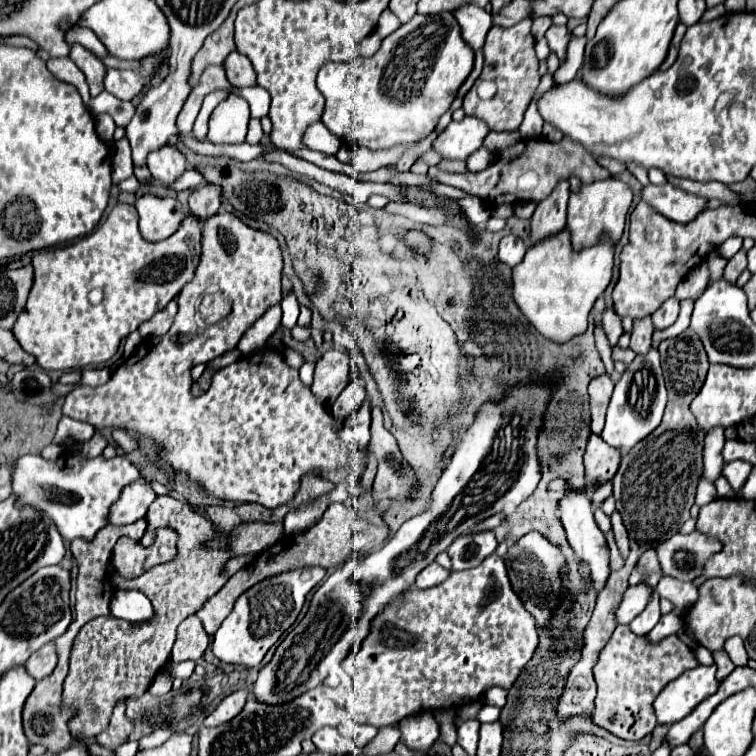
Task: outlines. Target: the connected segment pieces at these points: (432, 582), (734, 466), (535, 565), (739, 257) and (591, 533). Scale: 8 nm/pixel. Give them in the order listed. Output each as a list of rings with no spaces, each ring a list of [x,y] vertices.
[[[432,562],[432,564],[428,564],[428,566],[416,576],[414,586],[416,586],[416,588],[432,588],[432,586],[436,586],[436,584],[442,584],[448,576],[450,576],[450,570],[442,568],[438,562]]]
[[[734,460],[734,462],[724,464],[724,476],[728,478],[728,482],[730,482],[730,486],[734,488],[736,494],[746,484],[746,480],[750,476],[750,470],[752,470],[752,464],[744,462],[744,460]]]
[[[528,532],[514,546],[510,546],[504,562],[508,566],[512,588],[516,590],[516,594],[520,594],[526,610],[536,618],[536,626],[548,626],[550,612],[562,596],[562,582],[558,578],[558,572],[564,568],[564,556],[540,532]]]
[[[740,250],[738,254],[734,254],[734,256],[728,260],[726,270],[724,270],[724,280],[730,282],[730,284],[736,284],[738,276],[744,272],[746,264],[748,264],[748,262],[746,262],[746,250]]]
[[[572,490],[570,494],[566,494],[560,500],[560,520],[562,520],[568,542],[574,548],[578,560],[584,562],[586,568],[590,570],[590,578],[592,578],[594,588],[602,590],[608,582],[608,576],[610,576],[610,548],[608,548],[604,532],[594,522],[594,512],[592,512],[590,498],[582,490]]]

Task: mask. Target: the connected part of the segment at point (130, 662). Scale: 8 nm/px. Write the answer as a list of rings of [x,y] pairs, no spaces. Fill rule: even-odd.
[[[158,496],[148,508],[146,520],[148,528],[172,526],[176,532],[180,532],[178,558],[154,566],[138,578],[127,580],[120,578],[118,574],[111,577],[111,584],[116,590],[142,590],[144,594],[148,594],[148,598],[152,598],[152,604],[156,606],[156,618],[142,624],[122,622],[118,618],[100,618],[88,622],[80,630],[72,646],[70,670],[64,680],[62,692],[64,706],[74,710],[74,716],[68,722],[72,736],[94,738],[108,726],[110,712],[116,702],[126,698],[138,698],[150,688],[156,672],[170,660],[178,624],[186,616],[194,614],[204,604],[204,600],[214,596],[226,584],[228,578],[222,570],[228,558],[248,552],[258,554],[264,548],[274,546],[284,536],[282,524],[252,522],[232,532],[230,550],[208,550],[204,548],[204,542],[214,536],[212,524],[204,516],[196,514],[194,506],[182,504],[172,496]]]

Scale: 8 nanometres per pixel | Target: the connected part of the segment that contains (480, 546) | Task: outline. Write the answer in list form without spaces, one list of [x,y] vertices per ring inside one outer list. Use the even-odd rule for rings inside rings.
[[[492,530],[460,536],[448,548],[448,556],[452,558],[452,570],[468,570],[478,566],[486,556],[496,550],[498,542]]]

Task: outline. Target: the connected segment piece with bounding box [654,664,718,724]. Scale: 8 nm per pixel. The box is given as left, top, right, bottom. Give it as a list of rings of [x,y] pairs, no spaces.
[[[716,664],[696,666],[686,670],[676,680],[668,682],[654,700],[656,718],[660,724],[674,724],[688,716],[706,696],[718,690]]]

